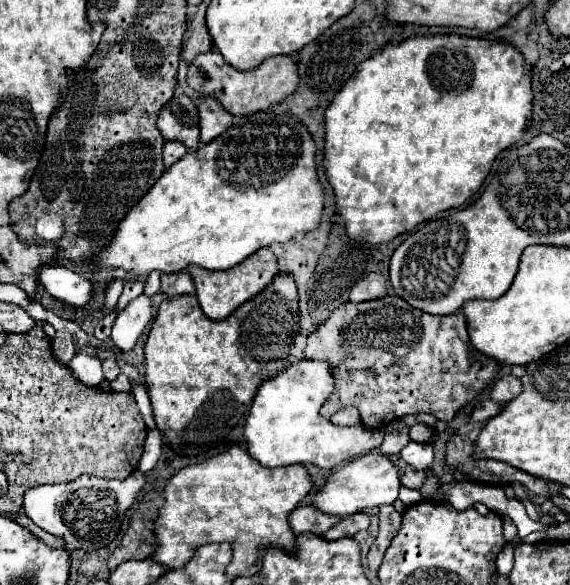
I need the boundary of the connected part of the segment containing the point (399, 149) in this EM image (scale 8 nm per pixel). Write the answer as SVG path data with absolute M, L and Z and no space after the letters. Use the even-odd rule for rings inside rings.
M462 34L410 36L400 44L390 44L384 50L376 52L372 58L368 58L368 62L360 62L360 66L356 66L356 74L352 74L352 78L344 84L344 90L340 90L332 100L332 106L328 106L324 126L326 130L324 168L336 194L338 212L346 222L346 234L358 242L364 240L370 244L380 244L396 238L402 232L410 232L416 224L430 220L438 212L462 206L468 198L472 198L480 190L494 158L504 148L512 146L522 138L530 118L532 118L532 78L528 76L524 56L520 54L520 50L506 42L490 42L484 38L472 38Z

